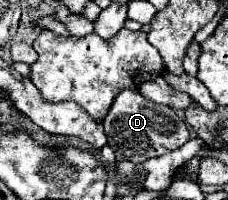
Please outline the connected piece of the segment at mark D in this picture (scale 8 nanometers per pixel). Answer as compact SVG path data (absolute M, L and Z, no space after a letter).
M123 89L123 93L115 97L107 117L103 119L103 125L105 125L107 143L115 151L117 161L131 161L135 165L151 157L175 151L185 141L189 141L189 131L187 123L183 121L183 115L167 105L157 105L145 99L137 89Z

